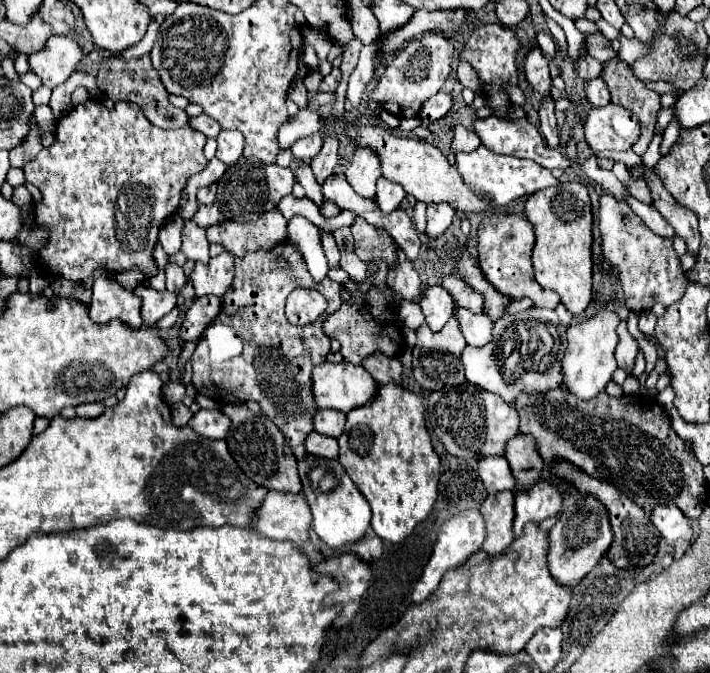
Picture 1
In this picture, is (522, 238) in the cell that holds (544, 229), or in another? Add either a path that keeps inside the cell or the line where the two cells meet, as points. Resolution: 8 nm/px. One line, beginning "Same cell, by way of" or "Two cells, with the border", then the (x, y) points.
Two cells, with the border (522, 212), (533, 224), (536, 237), (532, 250), (535, 279), (543, 289), (556, 291), (561, 296), (561, 304)

